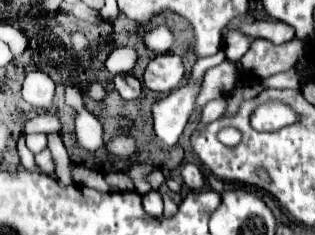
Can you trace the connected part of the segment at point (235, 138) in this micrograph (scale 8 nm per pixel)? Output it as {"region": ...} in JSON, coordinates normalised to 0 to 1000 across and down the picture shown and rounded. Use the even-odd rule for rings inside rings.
{"region":[[[711,545],[692,566],[692,591],[708,613],[740,626],[765,604],[768,570],[746,545]]]}

